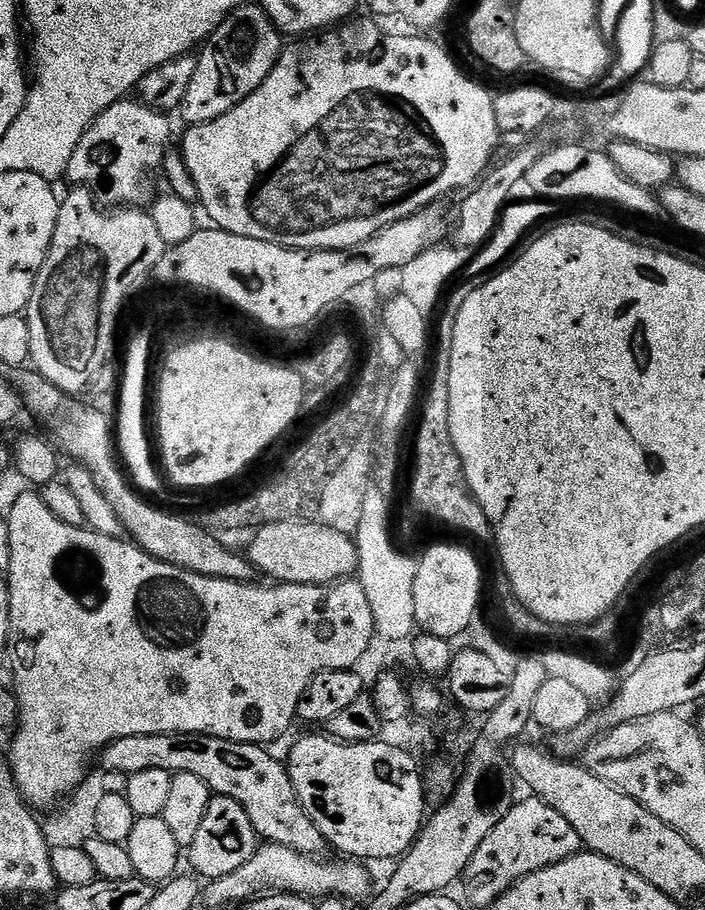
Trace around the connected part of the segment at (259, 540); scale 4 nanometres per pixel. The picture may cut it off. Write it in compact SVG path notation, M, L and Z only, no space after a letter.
M290 519L286 522L274 522L255 529L252 541L248 544L246 555L252 561L257 573L265 572L265 577L286 584L335 584L338 580L347 580L357 571L360 554L356 551L356 541L351 535L324 525L304 523L301 519Z

